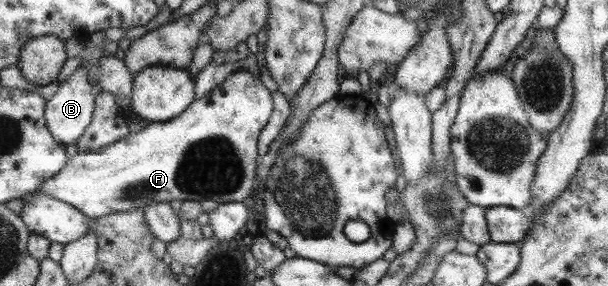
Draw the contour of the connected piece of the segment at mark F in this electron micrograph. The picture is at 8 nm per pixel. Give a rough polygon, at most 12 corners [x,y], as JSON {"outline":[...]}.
{"outline":[[236,70],[177,118],[81,151],[35,193],[93,220],[246,202],[274,114]]}

